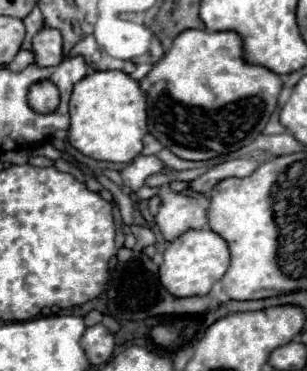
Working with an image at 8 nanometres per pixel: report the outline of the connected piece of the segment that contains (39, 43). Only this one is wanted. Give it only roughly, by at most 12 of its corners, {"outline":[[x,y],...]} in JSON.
{"outline":[[44,27],[34,37],[38,67],[64,61],[60,31]]}

